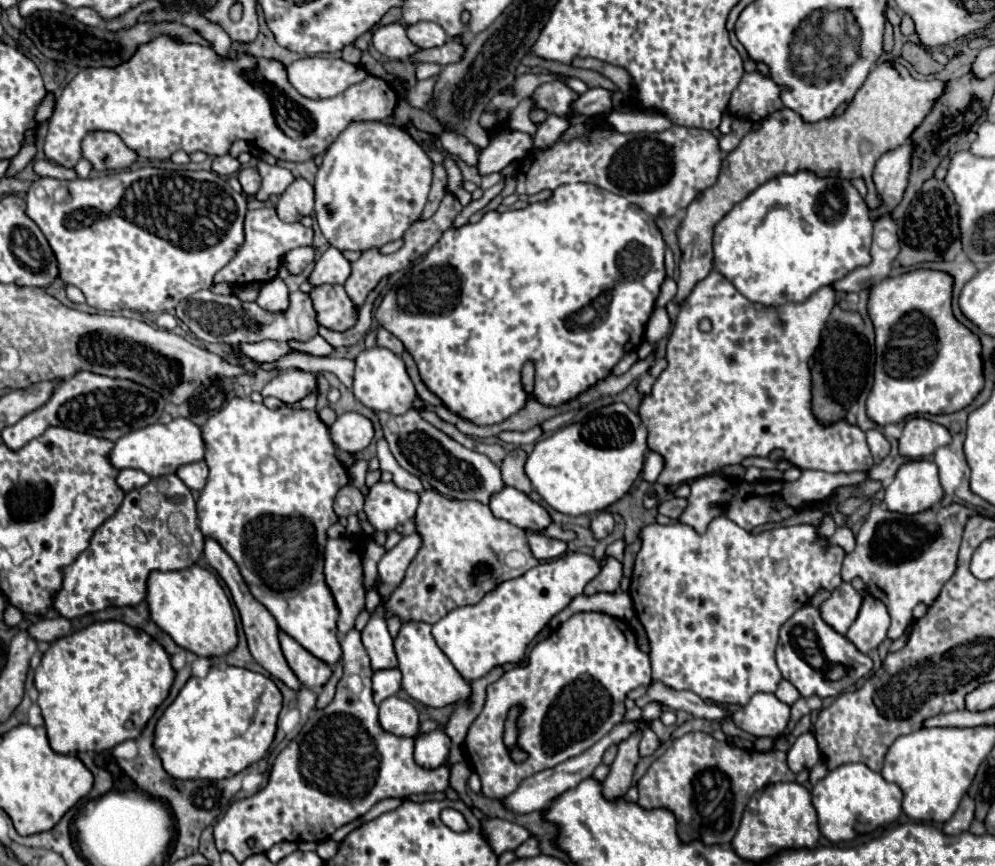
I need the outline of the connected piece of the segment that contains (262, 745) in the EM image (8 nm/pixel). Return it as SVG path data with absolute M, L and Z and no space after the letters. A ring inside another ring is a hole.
M237 666L211 668L205 678L191 676L181 688L179 696L167 706L155 724L153 746L161 758L165 772L177 780L219 780L235 776L265 756L275 736L279 710L281 692L271 678Z

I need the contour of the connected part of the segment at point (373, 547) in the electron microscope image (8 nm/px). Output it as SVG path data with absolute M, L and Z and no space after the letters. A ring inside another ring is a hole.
M369 540L365 544L365 552L363 552L363 588L365 588L365 592L369 592L377 580L377 564L383 554L385 554L385 548L377 546L373 540Z

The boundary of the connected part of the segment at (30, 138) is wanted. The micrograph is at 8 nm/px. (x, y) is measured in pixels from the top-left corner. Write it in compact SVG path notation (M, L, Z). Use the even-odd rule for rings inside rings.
M27 130L25 134L25 146L21 148L21 152L11 160L7 176L15 176L19 170L23 170L31 160L35 158L35 130Z

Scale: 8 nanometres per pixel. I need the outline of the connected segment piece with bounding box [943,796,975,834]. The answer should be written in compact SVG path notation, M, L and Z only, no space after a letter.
M963 796L955 816L943 824L943 832L945 834L961 834L961 832L969 830L971 822L973 822L973 810L975 810L973 798L971 796Z

